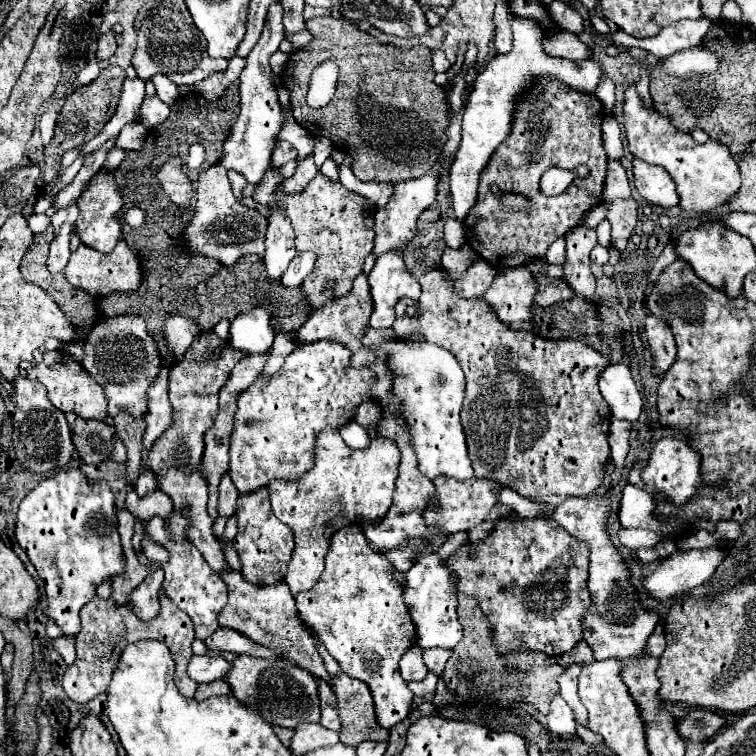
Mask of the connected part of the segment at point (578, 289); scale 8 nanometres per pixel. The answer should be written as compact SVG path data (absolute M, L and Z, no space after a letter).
M579 226L567 233L565 240L567 256L561 268L565 272L567 284L571 284L575 294L591 296L595 292L595 276L589 268L589 252L597 244L597 234L595 230Z

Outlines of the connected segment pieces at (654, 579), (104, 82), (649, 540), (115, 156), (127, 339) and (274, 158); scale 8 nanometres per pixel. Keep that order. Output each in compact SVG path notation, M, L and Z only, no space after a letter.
M721 548L675 552L673 556L665 558L649 578L645 578L645 590L659 600L685 594L711 578L715 568L725 558L727 552Z
M109 64L101 70L99 78L93 80L91 84L87 86L81 86L81 88L75 88L63 108L61 108L61 114L59 114L59 120L57 120L57 128L55 128L55 136L51 138L51 142L47 144L45 148L45 168L43 168L43 180L45 184L49 184L51 180L55 180L57 176L57 168L59 168L59 158L79 146L79 144L85 144L87 140L95 138L101 128L105 126L105 122L113 116L115 108L117 108L117 100L119 100L119 94L121 94L121 86L123 86L123 80L125 80L125 70L117 64Z
M622 528L618 532L618 538L624 546L637 550L637 548L653 548L659 540L653 536L653 532L645 532L643 529Z
M117 148L109 150L107 160L105 160L105 164L103 164L103 170L115 170L115 168L121 164L123 156L125 156L125 152L123 152L123 150L117 150Z
M119 314L115 318L99 320L85 340L85 358L81 364L105 390L109 416L117 416L119 412L129 412L131 416L145 414L145 388L149 388L149 380L157 374L161 356L141 316Z
M278 140L271 156L271 162L280 167L290 160L294 160L298 157L298 152L295 148L287 141Z

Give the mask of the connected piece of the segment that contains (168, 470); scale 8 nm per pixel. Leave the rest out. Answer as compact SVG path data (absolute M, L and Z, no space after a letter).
M201 332L197 336L193 348L185 354L185 360L169 372L169 398L171 404L177 412L177 420L165 432L159 440L155 440L153 448L147 454L145 466L155 472L159 480L159 488L171 496L175 510L181 512L181 508L187 504L191 508L189 518L193 520L193 532L189 532L189 540L197 550L203 554L207 564L213 568L215 574L223 574L227 564L225 556L221 552L221 544L213 534L213 520L209 520L207 514L207 504L205 504L205 480L201 480L201 444L203 444L203 434L213 426L213 418L217 416L217 400L219 400L219 390L225 386L229 380L229 372L233 364L237 364L237 358L241 358L245 352L225 352L221 360L201 360L197 364L193 356L201 356L201 352L209 352L209 348L217 348L217 344L223 344L213 332Z

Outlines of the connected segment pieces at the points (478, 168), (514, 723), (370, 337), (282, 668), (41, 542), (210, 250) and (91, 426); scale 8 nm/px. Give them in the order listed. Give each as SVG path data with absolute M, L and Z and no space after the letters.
M513 16L511 22L513 30L513 50L503 56L495 56L489 60L487 68L475 78L473 92L467 102L467 110L463 114L463 140L461 146L455 154L449 178L451 178L451 202L453 202L453 212L457 220L465 220L473 204L477 202L477 188L479 188L479 178L483 168L487 166L491 154L495 148L509 136L511 126L513 126L513 116L517 112L517 106L521 98L535 90L541 80L555 80L561 82L577 92L583 94L593 94L597 84L601 82L603 76L603 66L599 60L569 60L569 58L553 58L547 56L541 48L543 40L543 30L539 28L537 22L529 18L519 18Z
M461 592L457 598L457 612L465 634L461 638L461 644L453 648L453 654L447 660L443 672L443 686L447 688L449 698L443 698L437 708L441 716L449 720L475 722L497 732L515 732L521 736L521 728L533 726L533 714L529 712L529 708L545 714L545 704L549 704L551 698L559 692L557 676L563 674L565 668L561 668L553 656L545 656L543 652L513 650L507 654L499 654L495 644L491 642L489 622L485 620L477 600Z
M369 328L366 332L365 344L369 348L377 348L381 342L395 338L395 332L391 328L374 329Z
M237 656L231 662L231 668L225 676L225 682L231 686L231 694L247 708L259 712L259 716L271 726L295 728L301 722L319 722L319 696L317 682L309 672L295 666L287 658L277 660L259 660L253 656Z
M79 470L41 480L19 504L15 538L43 580L49 616L65 636L81 630L79 610L95 596L95 588L125 572L125 556L117 532L115 502L105 482L89 484Z
M215 164L199 176L195 218L189 224L189 230L185 230L185 244L191 248L191 252L201 252L217 258L225 266L233 266L237 258L247 254L257 254L261 258L265 256L267 224L269 220L265 216L237 202L231 192L227 170L221 168L221 164Z
M77 418L73 428L73 444L85 464L99 464L113 454L115 428L99 420Z

